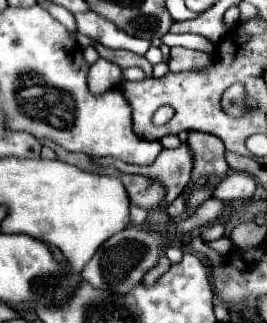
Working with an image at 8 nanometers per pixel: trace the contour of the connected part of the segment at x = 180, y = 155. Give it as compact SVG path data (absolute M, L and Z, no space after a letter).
M182 145L178 149L162 149L160 155L152 165L140 167L140 165L126 165L114 157L104 159L92 159L98 165L112 165L120 173L132 173L132 175L144 175L148 179L158 179L164 187L166 195L162 199L162 207L166 207L172 199L176 199L182 189L186 187L192 171L192 157L188 153L188 147Z

